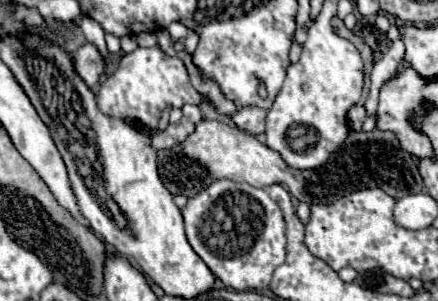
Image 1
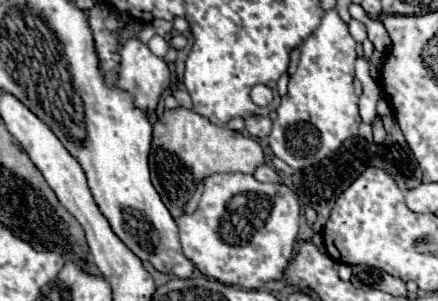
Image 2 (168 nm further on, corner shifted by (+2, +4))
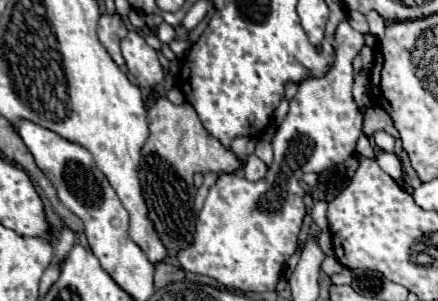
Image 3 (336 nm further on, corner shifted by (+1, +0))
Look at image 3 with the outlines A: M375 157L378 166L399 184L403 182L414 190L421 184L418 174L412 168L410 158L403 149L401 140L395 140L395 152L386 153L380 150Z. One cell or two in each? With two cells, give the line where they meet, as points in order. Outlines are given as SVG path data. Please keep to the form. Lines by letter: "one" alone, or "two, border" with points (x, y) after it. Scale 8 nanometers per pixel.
A: two, border (395, 152), (394, 154), (401, 164), (403, 181)

